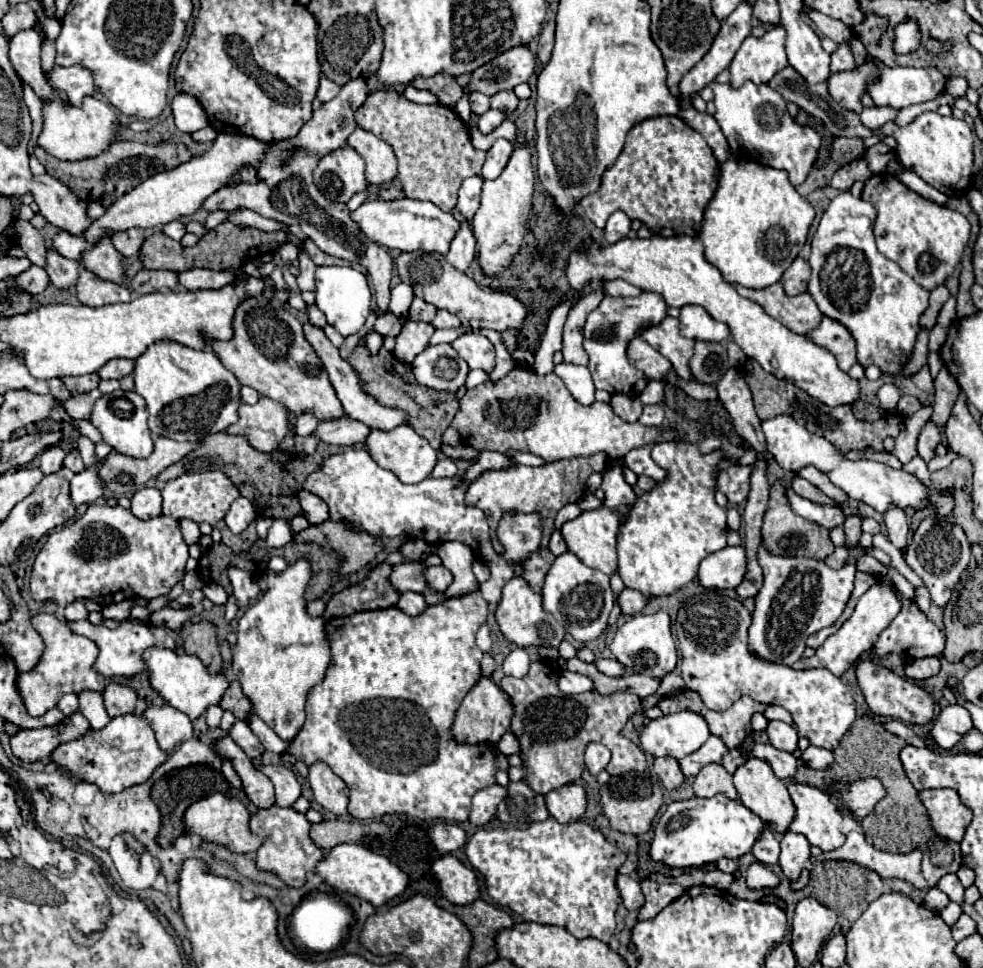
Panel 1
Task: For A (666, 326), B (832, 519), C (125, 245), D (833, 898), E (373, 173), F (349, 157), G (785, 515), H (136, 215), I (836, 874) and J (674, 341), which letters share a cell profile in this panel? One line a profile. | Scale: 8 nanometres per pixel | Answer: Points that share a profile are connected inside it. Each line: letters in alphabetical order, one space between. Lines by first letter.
A J
B
C
D I
E
F
G
H

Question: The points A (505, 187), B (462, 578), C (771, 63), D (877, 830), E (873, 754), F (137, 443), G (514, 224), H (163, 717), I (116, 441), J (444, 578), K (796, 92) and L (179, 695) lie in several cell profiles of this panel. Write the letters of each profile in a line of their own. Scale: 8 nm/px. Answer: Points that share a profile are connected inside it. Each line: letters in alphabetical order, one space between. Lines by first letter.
A G
B
C
D E
F I
H
J
K
L

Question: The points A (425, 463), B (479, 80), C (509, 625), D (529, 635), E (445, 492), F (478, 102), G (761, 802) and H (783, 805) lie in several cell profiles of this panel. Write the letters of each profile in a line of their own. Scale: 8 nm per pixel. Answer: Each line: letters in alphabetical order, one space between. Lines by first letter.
A
B
C D
E
F
G H

